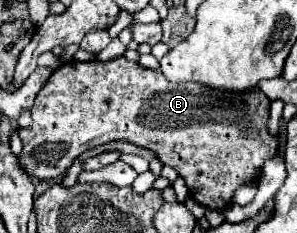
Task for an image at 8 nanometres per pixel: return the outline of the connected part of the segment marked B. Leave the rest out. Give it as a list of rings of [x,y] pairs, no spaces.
[[[117,57],[107,63],[67,61],[53,71],[53,75],[37,93],[35,105],[31,109],[33,127],[19,129],[23,151],[17,159],[29,177],[55,179],[63,175],[81,153],[107,141],[125,139],[151,149],[155,157],[171,165],[185,179],[185,185],[197,203],[207,209],[221,211],[231,203],[233,191],[245,181],[255,181],[263,163],[277,153],[279,139],[267,131],[269,103],[271,101],[259,89],[239,95],[215,91],[195,83],[171,83],[159,69],[143,69],[139,63],[127,61],[125,57]]]

